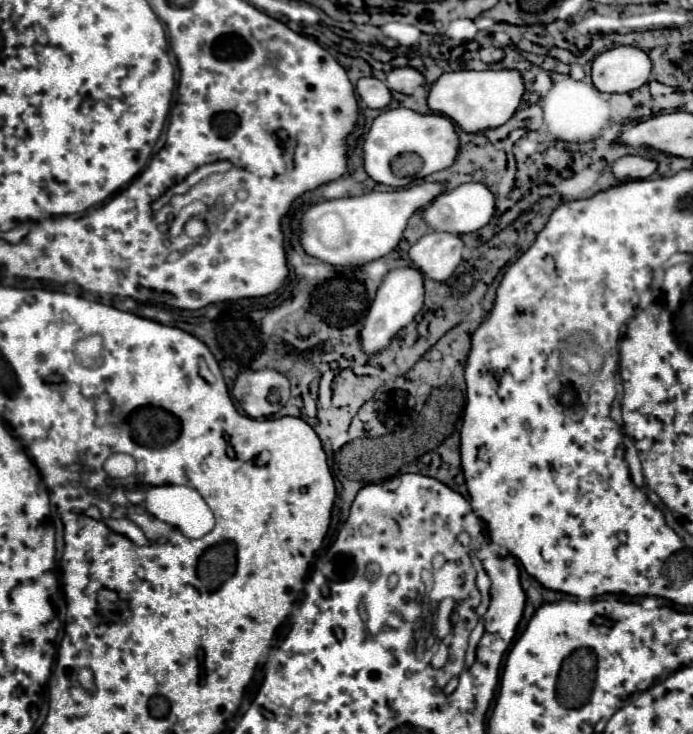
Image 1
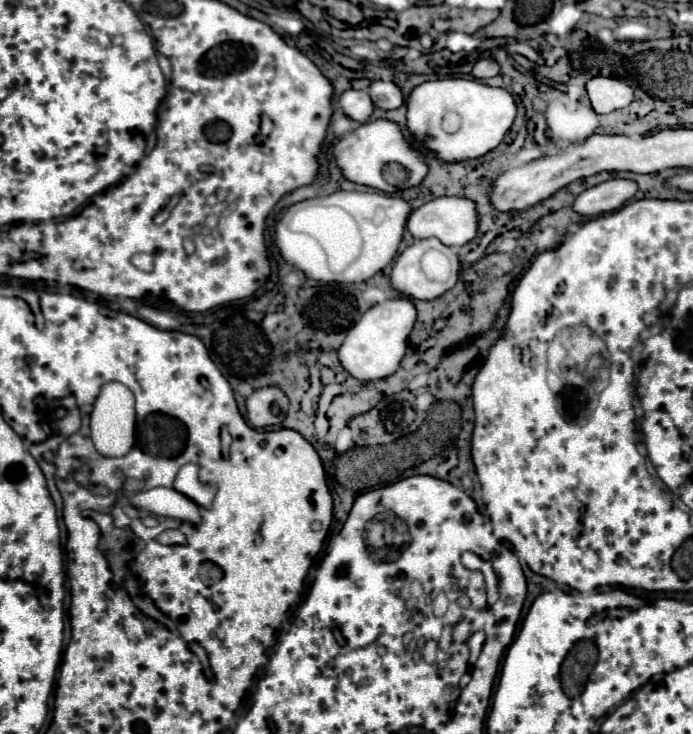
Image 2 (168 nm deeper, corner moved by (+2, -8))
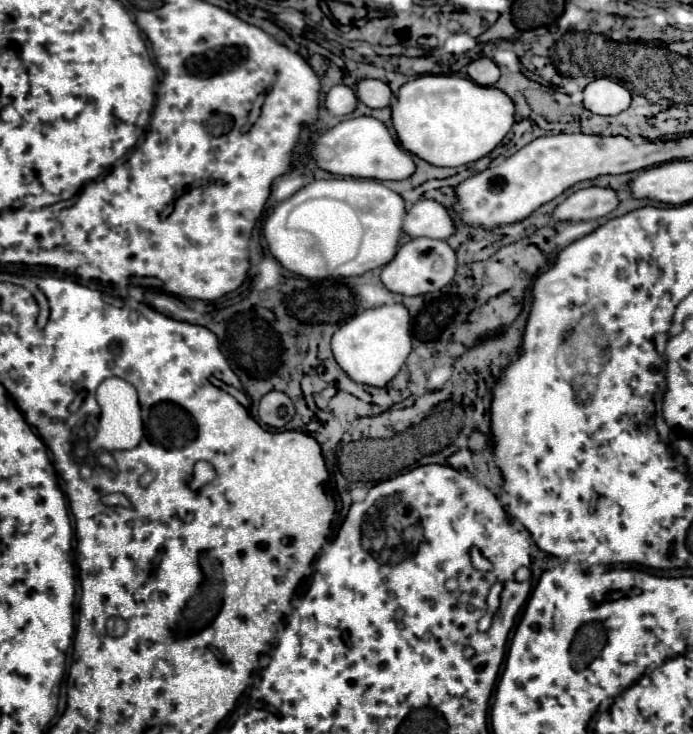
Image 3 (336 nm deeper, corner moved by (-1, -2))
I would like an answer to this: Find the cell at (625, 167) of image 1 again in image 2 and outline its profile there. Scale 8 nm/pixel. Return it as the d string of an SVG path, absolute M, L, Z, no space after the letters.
M610 179L592 189L586 189L574 201L574 211L588 217L620 209L638 191L638 183L632 179Z

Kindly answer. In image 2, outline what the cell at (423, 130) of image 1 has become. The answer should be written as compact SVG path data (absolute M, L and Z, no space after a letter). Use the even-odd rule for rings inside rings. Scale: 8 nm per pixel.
M388 119L364 123L358 129L354 129L352 133L348 133L342 141L338 141L334 145L334 157L336 157L338 167L342 169L342 173L348 181L368 185L372 189L380 189L386 193L394 193L394 191L404 189L404 187L416 187L428 175L428 165L426 165L422 153L404 137L402 129L394 121L388 121ZM388 163L400 163L408 171L408 179L404 185L394 187L384 179L382 169Z

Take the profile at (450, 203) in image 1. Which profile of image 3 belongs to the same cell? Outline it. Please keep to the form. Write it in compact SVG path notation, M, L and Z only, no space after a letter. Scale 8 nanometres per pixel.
M425 199L425 201L417 201L407 211L401 231L413 239L415 237L447 239L449 235L453 235L455 227L443 205L439 205L437 201Z

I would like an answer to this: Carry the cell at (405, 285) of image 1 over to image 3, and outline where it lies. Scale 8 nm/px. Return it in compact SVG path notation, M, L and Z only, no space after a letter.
M401 303L367 309L347 321L331 339L331 349L339 367L355 381L371 387L385 387L403 367L411 353L409 311Z

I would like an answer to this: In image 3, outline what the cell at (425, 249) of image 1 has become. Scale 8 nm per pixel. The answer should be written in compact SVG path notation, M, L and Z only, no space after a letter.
M419 237L419 239L411 239L403 247L399 247L399 251L391 259L391 263L387 263L381 269L381 281L393 293L425 295L425 293L441 291L453 279L455 267L457 267L455 251L445 241Z

